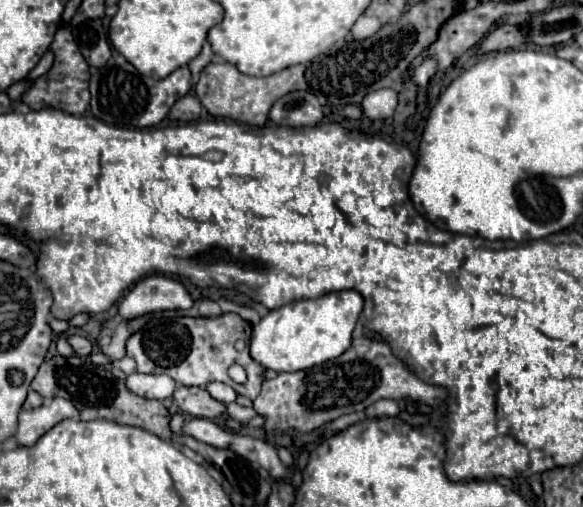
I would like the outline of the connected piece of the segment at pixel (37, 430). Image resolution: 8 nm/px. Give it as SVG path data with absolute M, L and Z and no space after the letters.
M54 398L50 404L22 410L20 412L20 424L16 432L16 440L20 446L34 446L40 436L44 436L54 424L66 420L66 418L78 418L80 412L70 404L70 400Z

